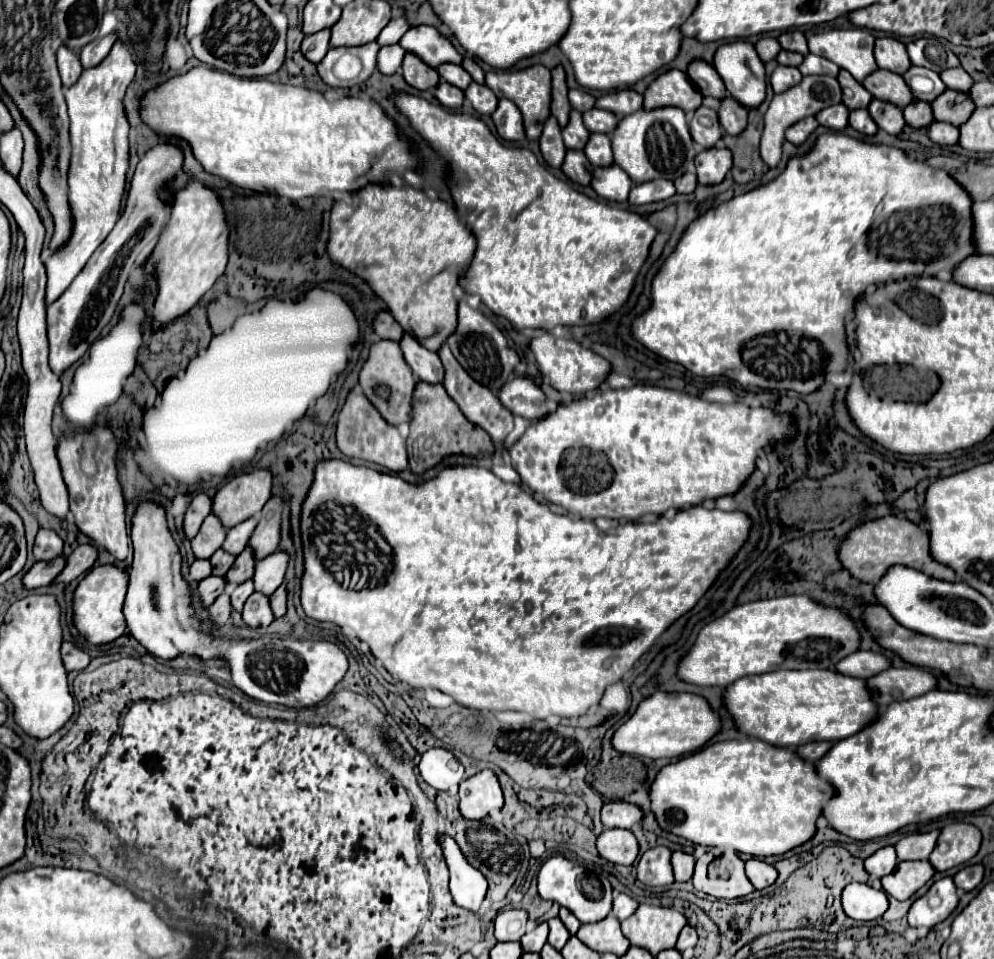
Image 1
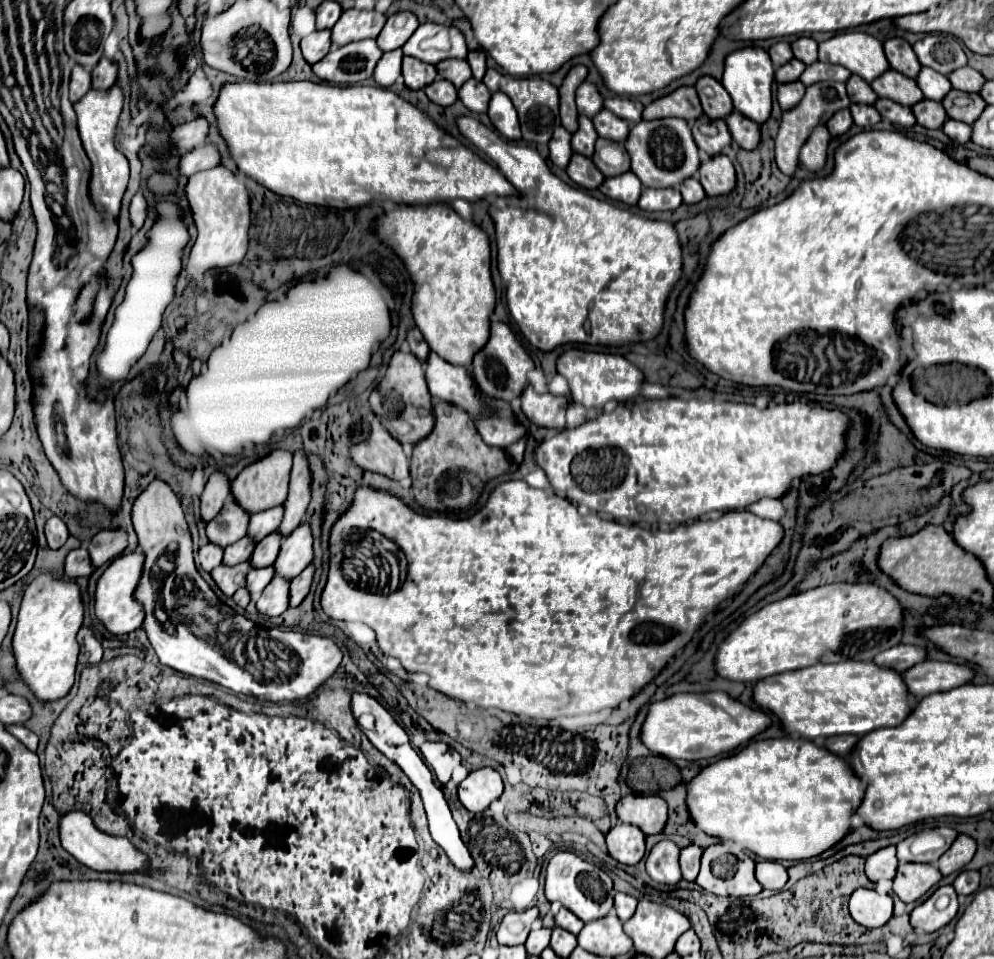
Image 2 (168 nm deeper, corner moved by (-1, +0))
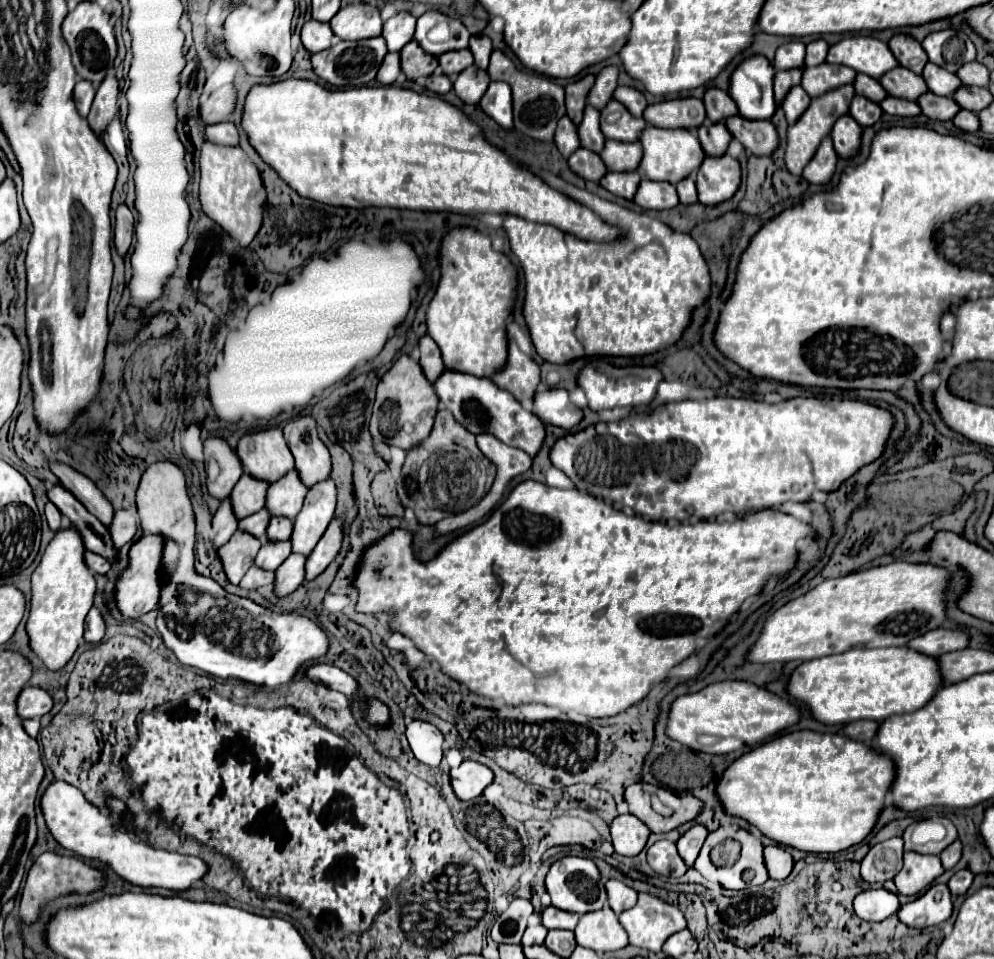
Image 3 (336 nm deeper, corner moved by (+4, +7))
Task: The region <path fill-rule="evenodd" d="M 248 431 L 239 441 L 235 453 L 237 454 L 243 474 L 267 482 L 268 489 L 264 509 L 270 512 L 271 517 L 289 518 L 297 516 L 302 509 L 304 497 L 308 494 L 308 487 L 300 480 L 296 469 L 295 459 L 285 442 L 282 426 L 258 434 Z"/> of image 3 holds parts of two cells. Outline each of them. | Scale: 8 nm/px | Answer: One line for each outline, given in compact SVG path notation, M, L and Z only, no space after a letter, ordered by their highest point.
M282 426L258 434L248 431L239 441L237 454L243 474L269 485L295 469L295 459L285 442Z
M296 469L288 471L279 482L268 485L264 509L271 517L289 518L297 516L302 509L308 487L300 480Z

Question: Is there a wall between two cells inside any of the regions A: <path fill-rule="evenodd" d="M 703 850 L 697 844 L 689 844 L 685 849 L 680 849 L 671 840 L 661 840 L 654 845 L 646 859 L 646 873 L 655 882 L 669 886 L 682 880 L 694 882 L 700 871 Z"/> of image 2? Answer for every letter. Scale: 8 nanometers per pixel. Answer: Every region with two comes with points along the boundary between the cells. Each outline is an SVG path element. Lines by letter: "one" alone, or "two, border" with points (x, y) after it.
A: two, border (680, 849), (679, 868), (683, 879)

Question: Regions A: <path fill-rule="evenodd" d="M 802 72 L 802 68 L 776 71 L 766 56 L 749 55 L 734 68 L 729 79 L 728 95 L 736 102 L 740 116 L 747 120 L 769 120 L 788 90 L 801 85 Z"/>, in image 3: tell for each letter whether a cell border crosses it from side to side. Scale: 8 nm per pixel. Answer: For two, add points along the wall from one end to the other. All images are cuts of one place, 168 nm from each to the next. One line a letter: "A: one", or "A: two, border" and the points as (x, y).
A: two, border (776, 71), (772, 78), (772, 89), (777, 103)

